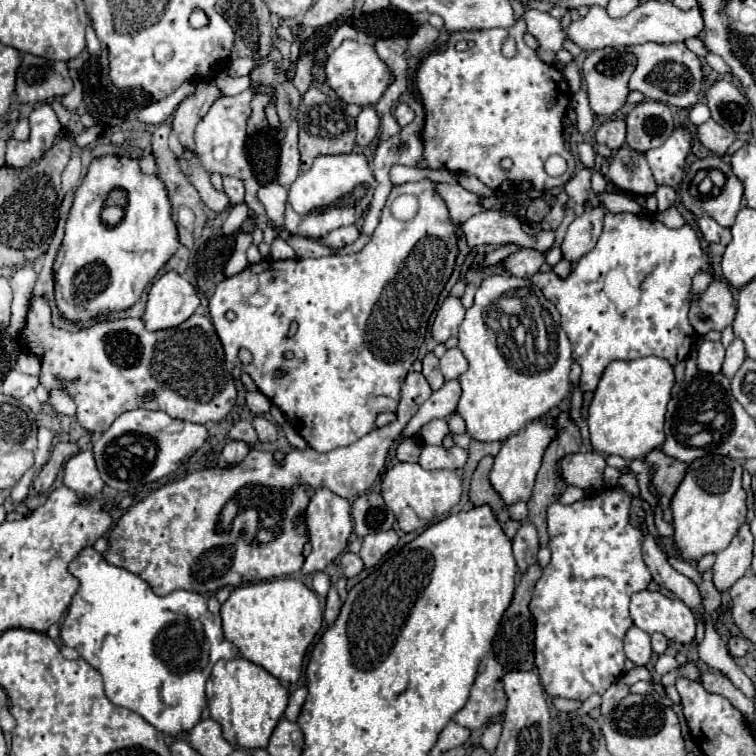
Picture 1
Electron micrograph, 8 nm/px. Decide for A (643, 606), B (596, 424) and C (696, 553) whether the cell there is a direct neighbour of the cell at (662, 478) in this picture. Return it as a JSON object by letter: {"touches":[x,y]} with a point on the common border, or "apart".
{"A":"apart","B":{"touches":[651,451]},"C":{"touches":[675,491]}}

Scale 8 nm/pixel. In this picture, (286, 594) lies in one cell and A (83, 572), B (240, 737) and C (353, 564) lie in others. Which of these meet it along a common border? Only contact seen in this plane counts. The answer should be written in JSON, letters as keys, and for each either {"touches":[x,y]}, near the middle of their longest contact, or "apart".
{"A":{"touches":[226,637]},"B":{"touches":[266,670]},"C":"apart"}

